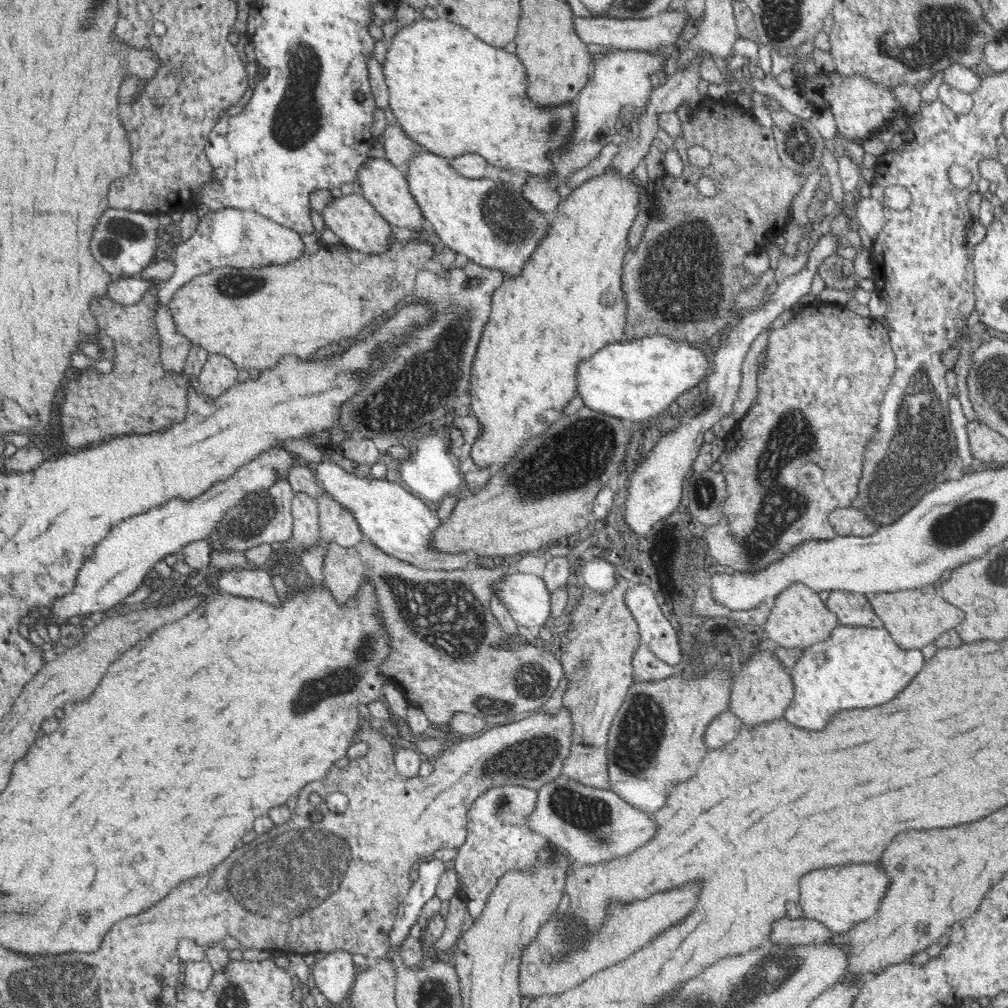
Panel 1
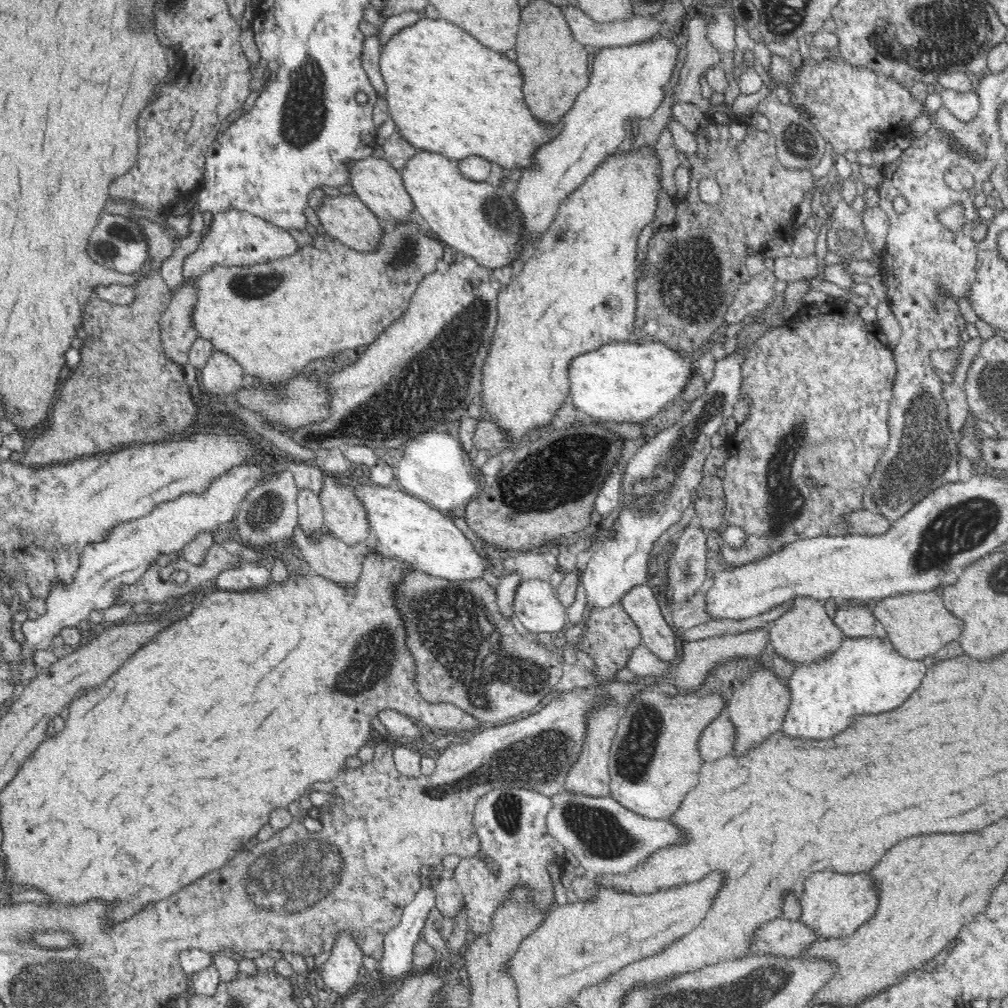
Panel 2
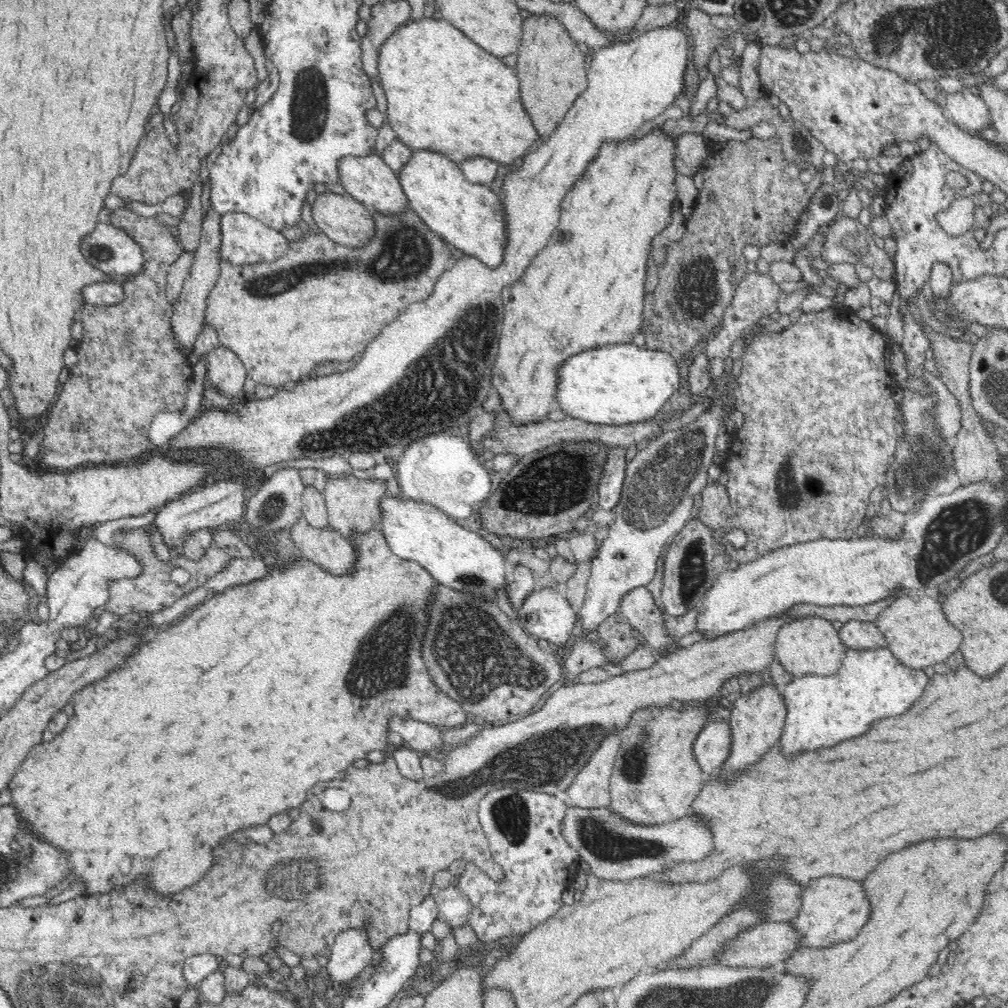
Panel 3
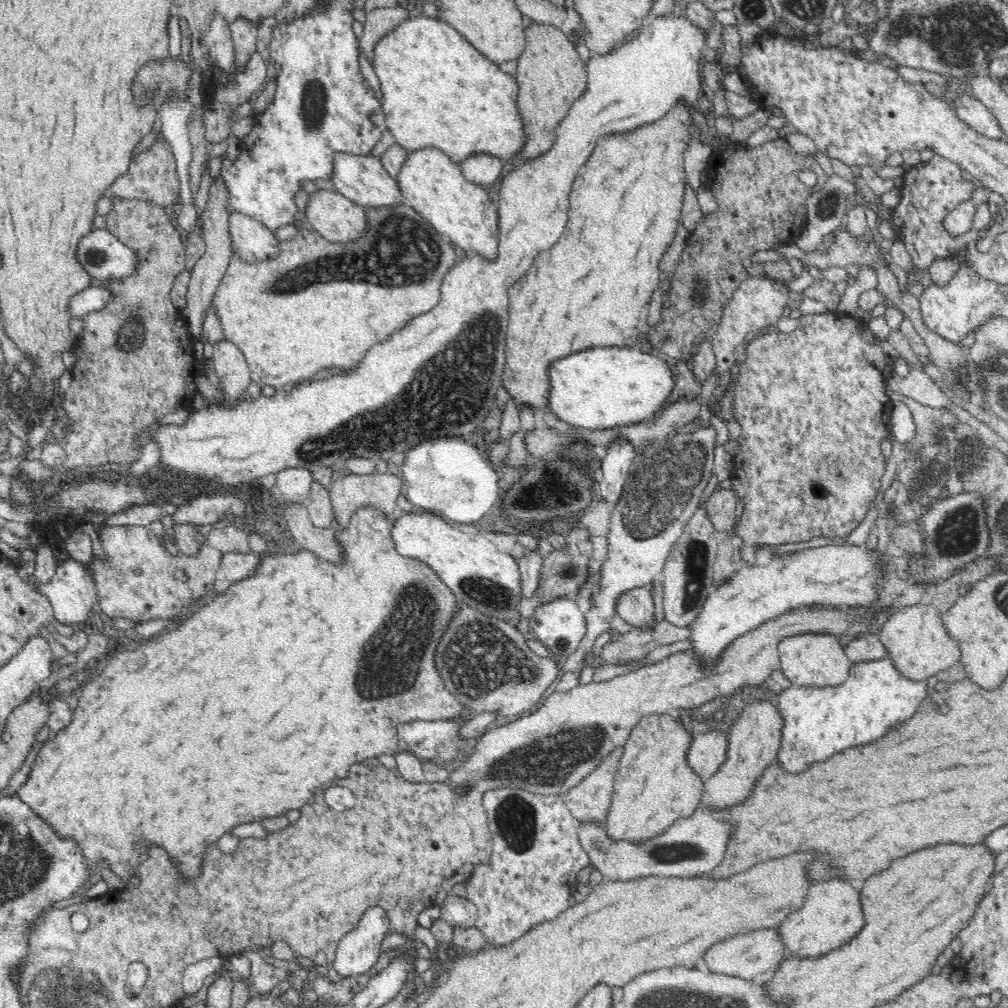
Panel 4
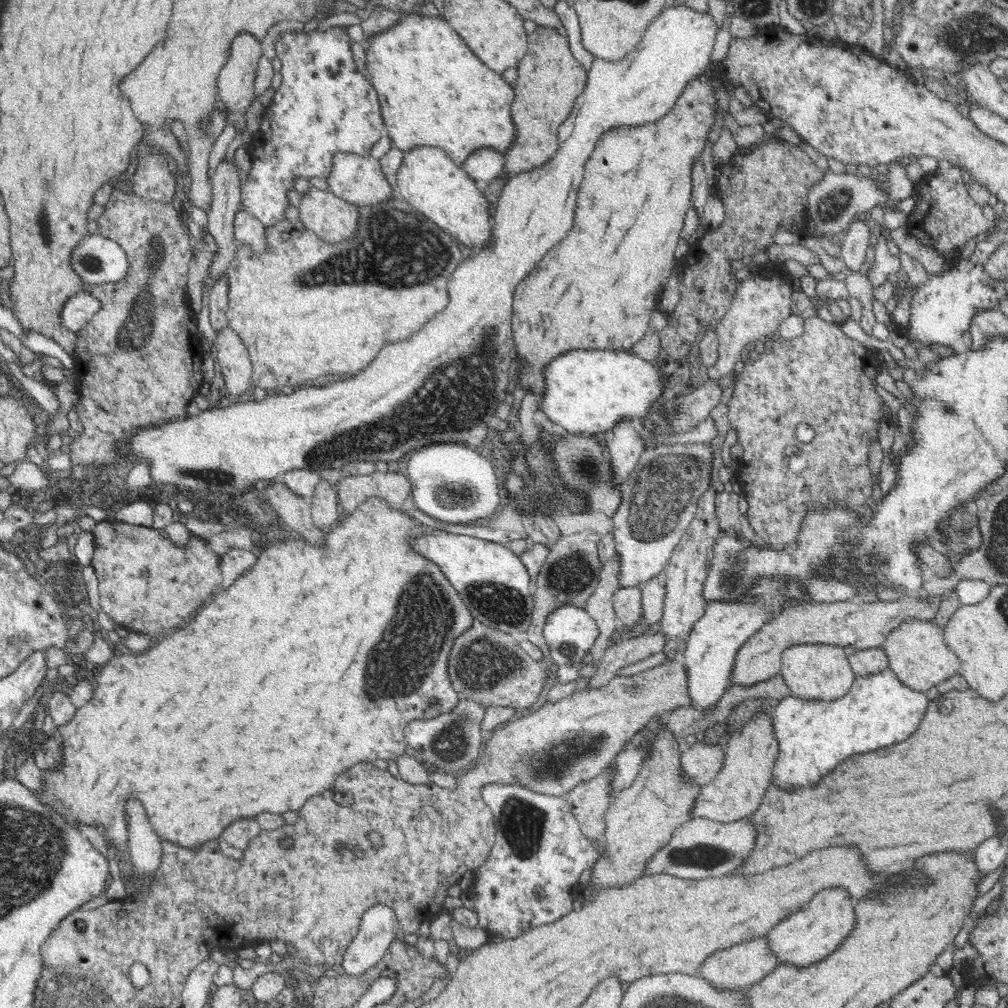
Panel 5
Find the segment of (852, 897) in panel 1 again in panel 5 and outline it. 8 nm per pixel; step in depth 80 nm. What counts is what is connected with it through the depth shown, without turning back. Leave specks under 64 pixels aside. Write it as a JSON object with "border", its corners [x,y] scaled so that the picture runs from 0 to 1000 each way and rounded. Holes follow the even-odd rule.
{"border":[[[818,882],[782,911],[769,917],[762,925],[762,939],[772,956],[785,956],[792,960],[808,957],[820,950],[845,925],[849,917],[847,897],[837,883]]]}

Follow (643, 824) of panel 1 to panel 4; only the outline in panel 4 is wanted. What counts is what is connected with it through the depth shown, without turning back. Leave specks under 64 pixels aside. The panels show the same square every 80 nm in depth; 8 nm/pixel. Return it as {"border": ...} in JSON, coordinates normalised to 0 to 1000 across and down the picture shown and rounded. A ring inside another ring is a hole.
{"border":[[[694,802],[685,812],[671,813],[660,827],[633,838],[623,834],[607,834],[601,824],[601,815],[573,815],[572,821],[576,839],[581,843],[586,858],[602,873],[617,874],[655,868],[681,872],[702,871],[715,857],[714,853],[719,851],[720,837],[729,823],[728,818]]]}

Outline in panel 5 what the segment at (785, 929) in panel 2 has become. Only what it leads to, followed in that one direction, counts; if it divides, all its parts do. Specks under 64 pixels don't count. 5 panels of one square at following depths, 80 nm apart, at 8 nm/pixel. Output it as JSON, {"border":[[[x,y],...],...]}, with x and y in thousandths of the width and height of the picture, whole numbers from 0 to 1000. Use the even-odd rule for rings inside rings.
{"border":[[[751,929],[750,932],[733,936],[724,941],[711,943],[698,954],[698,958],[694,960],[694,968],[711,982],[732,982],[736,978],[750,976],[772,958],[771,953],[762,939],[762,929]]]}

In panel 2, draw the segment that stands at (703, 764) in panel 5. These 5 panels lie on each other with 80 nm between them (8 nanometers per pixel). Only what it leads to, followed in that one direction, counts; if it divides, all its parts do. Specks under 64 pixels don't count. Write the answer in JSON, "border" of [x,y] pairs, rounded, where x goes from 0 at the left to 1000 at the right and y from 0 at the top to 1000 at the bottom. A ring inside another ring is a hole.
{"border":[[[715,708],[710,711],[694,729],[693,747],[700,756],[712,754],[724,748],[729,736],[729,720],[723,711]]]}

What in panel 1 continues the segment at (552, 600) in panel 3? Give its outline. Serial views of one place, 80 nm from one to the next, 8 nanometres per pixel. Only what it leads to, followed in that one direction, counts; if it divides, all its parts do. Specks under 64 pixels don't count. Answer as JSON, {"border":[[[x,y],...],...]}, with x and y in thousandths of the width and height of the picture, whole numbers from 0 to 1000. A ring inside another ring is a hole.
{"border":[[[524,568],[500,569],[488,579],[489,592],[494,592],[514,621],[530,623],[538,621],[546,613],[546,589],[540,574]]]}

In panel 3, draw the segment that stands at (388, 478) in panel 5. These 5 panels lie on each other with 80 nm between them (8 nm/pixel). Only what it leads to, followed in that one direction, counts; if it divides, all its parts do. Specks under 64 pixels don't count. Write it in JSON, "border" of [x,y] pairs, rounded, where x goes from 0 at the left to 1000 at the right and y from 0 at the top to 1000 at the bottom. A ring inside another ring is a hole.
{"border":[[[344,469],[342,471],[326,471],[323,482],[319,486],[319,493],[323,499],[325,509],[325,525],[331,525],[341,534],[347,536],[351,531],[358,531],[361,527],[377,521],[377,499],[375,496],[383,490],[383,479],[375,476],[360,476]]]}

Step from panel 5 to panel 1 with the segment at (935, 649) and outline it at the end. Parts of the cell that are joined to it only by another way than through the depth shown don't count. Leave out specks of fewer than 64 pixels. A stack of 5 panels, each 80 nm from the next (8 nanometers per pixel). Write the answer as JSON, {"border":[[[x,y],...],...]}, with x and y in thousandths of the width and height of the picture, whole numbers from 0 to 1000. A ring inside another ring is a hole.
{"border":[[[930,580],[889,587],[871,587],[862,591],[862,595],[867,608],[873,612],[886,636],[897,645],[914,646],[917,641],[933,633],[938,625],[948,623],[956,611],[952,609],[950,602],[937,595]]]}

